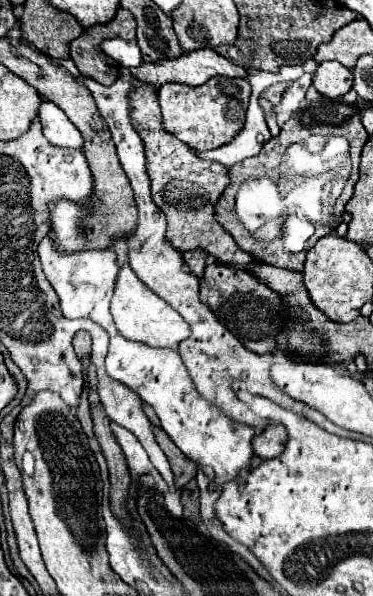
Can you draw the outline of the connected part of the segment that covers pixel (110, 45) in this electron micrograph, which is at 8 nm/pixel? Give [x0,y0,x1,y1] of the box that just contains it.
[102,39,142,67]

